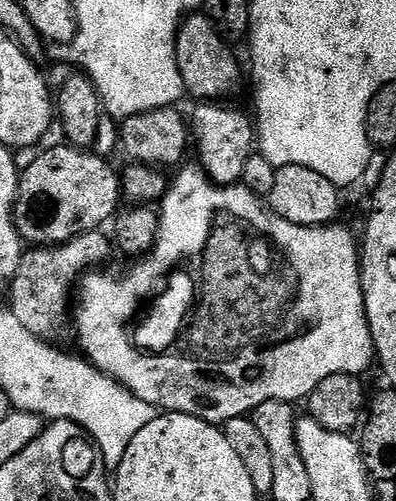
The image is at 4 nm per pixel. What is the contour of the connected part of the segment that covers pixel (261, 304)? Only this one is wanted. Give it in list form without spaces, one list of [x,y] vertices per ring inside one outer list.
[[[198,163],[189,164],[180,167],[174,173],[175,181],[174,178],[170,181],[162,199],[159,233],[151,251],[146,256],[136,259],[132,263],[135,265],[120,280],[117,273],[99,272],[103,270],[91,270],[82,277],[77,288],[77,303],[73,308],[73,328],[75,324],[76,330],[79,331],[79,344],[84,352],[82,355],[94,368],[106,376],[112,376],[135,396],[153,405],[156,410],[189,414],[208,420],[216,426],[222,426],[233,418],[254,412],[255,408],[266,400],[306,401],[311,392],[317,390],[317,386],[321,386],[325,378],[333,378],[333,374],[362,377],[363,371],[373,364],[376,355],[375,343],[365,314],[365,298],[359,277],[361,248],[357,243],[356,234],[354,236],[349,229],[342,228],[342,223],[339,222],[317,228],[306,228],[289,222],[277,215],[264,197],[253,194],[253,190],[244,188],[242,183],[222,186],[214,184]]]

